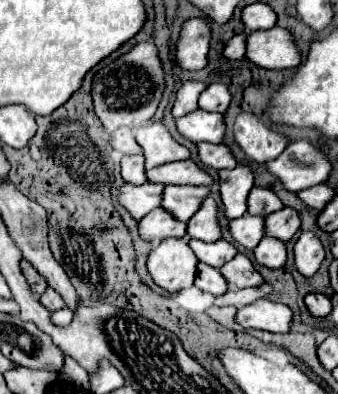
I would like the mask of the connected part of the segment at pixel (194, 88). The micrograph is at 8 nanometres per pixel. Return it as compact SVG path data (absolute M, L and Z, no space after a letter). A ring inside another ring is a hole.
M186 81L186 83L178 89L178 93L176 93L176 103L174 103L174 107L172 107L174 119L184 117L184 115L188 115L188 113L192 113L192 111L198 109L198 97L200 97L200 93L204 91L204 87L206 87L206 83L202 83L202 81Z

